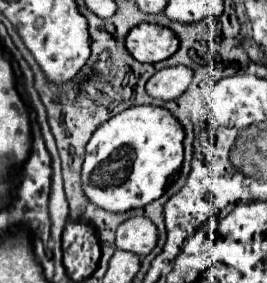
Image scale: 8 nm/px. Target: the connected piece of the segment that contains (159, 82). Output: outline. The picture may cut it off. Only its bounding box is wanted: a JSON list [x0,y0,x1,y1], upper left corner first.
[146,66,192,100]

